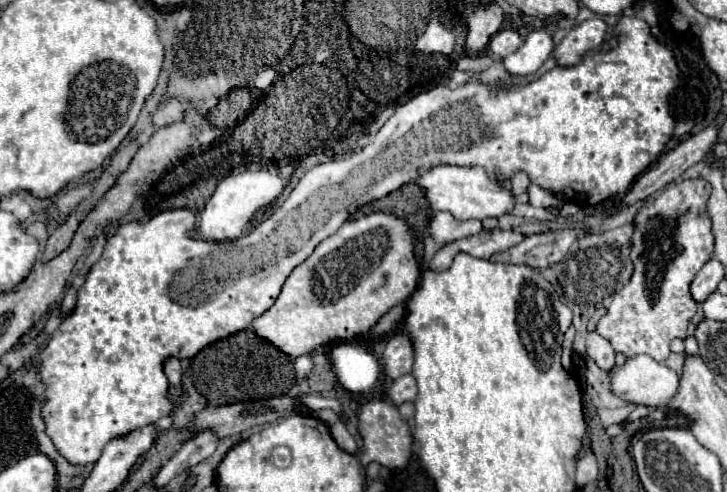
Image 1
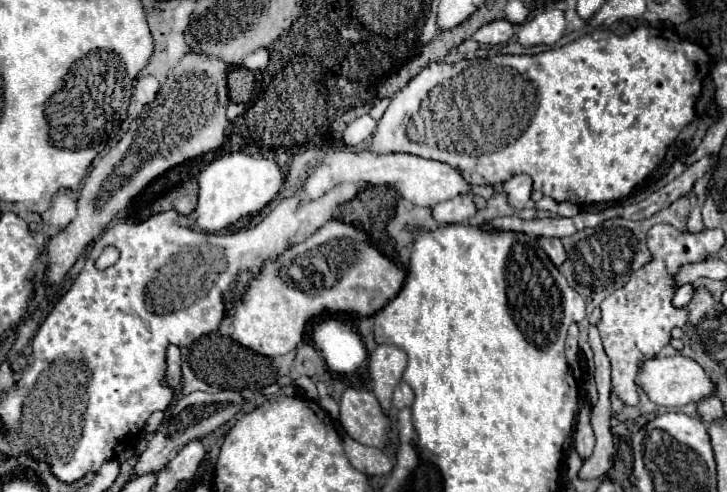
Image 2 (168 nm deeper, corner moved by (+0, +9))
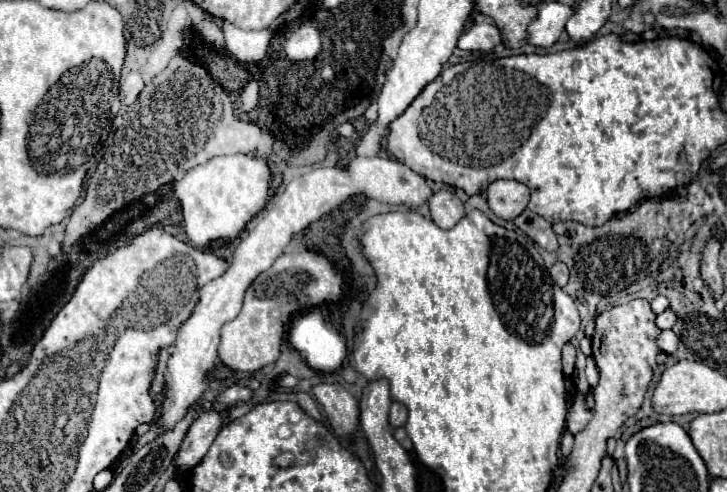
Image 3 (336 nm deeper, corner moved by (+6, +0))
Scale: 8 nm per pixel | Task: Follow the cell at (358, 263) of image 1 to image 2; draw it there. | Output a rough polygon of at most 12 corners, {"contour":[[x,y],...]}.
{"contour":[[329,220],[249,280],[231,338],[277,358],[325,310],[371,316],[403,286]]}

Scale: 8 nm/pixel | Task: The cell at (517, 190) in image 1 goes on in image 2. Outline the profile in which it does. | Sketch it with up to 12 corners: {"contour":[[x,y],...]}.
{"contour":[[517,174],[503,184],[507,200],[517,210],[535,208],[533,180]]}

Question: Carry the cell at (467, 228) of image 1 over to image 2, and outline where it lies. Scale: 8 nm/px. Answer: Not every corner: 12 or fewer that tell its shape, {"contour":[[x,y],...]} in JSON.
{"contour":[[469,194],[439,202],[433,218],[439,224],[467,222],[477,212]]}

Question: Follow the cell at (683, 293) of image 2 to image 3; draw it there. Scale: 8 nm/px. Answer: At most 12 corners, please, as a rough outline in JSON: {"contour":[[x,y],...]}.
{"contour":[[671,307],[657,315],[659,329],[671,329],[677,313]]}

